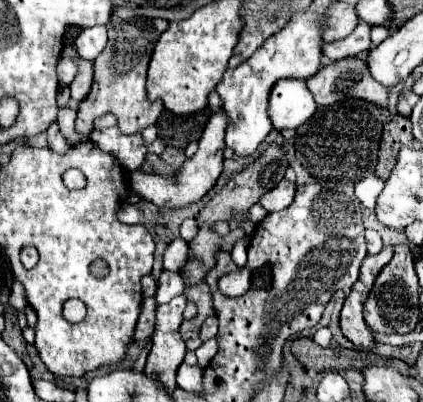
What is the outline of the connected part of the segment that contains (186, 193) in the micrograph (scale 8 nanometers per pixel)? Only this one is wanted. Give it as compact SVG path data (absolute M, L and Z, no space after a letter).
M220 111L216 115L210 117L204 135L200 139L200 147L196 151L194 157L190 157L188 161L182 163L178 175L174 177L166 177L166 175L158 175L158 173L142 173L142 171L134 171L130 177L132 183L132 191L144 199L150 201L158 207L186 207L190 203L200 201L216 183L216 179L222 173L222 161L224 161L224 131L226 131L226 115Z

